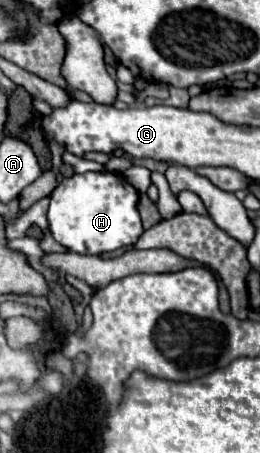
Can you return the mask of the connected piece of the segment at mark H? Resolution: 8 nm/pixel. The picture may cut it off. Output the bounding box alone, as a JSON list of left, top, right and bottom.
[48,173,144,255]

